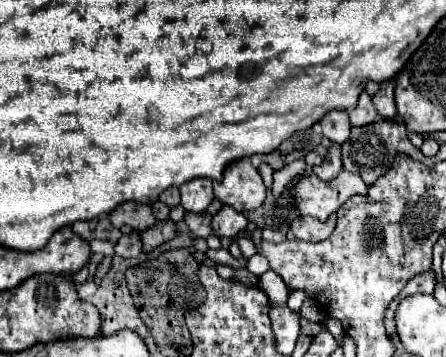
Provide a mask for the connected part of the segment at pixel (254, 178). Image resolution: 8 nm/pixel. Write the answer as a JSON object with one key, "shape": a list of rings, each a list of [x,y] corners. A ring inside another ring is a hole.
{"shape":[[[249,159],[227,167],[223,179],[219,183],[213,181],[213,191],[223,205],[229,205],[237,211],[257,209],[265,199],[263,179],[257,169],[253,169]]]}

